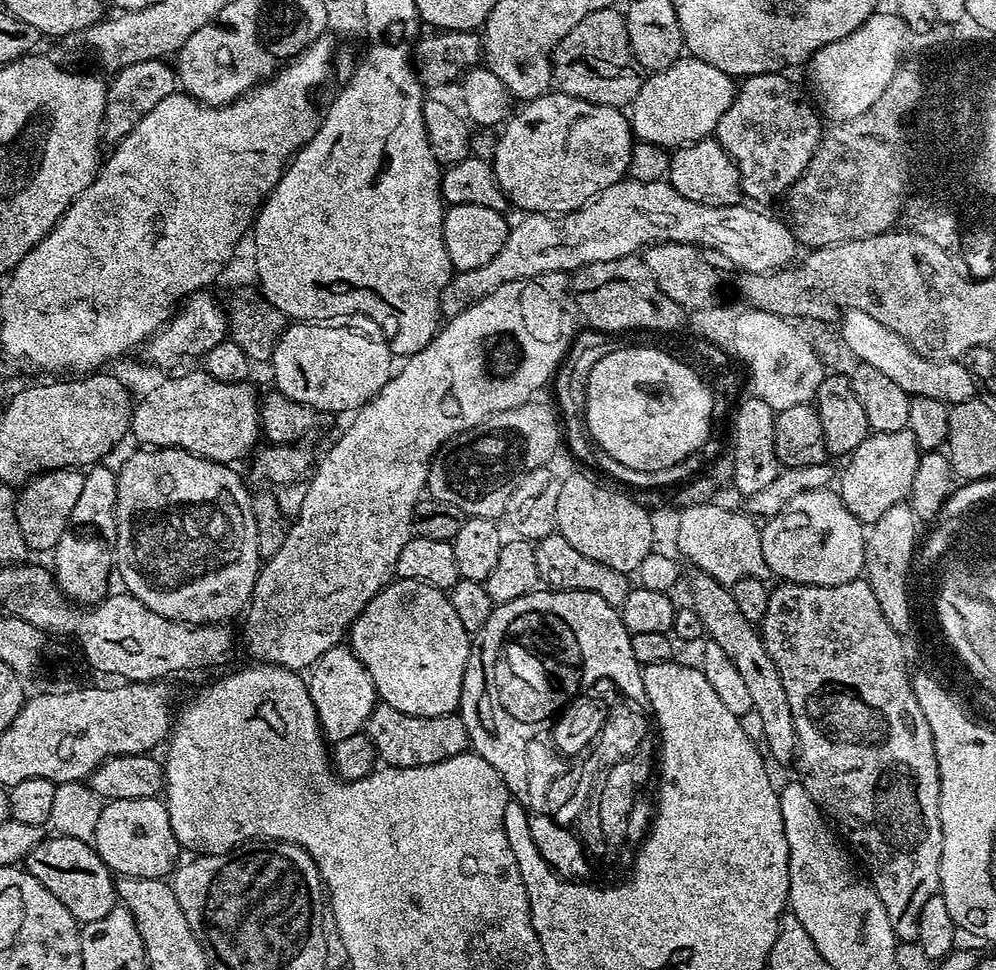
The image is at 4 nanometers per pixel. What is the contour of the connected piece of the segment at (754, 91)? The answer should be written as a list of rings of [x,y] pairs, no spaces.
[[[763,72],[739,81],[734,102],[730,102],[730,110],[722,114],[714,139],[736,163],[741,193],[757,205],[768,206],[764,204],[779,196],[780,199],[787,197],[791,187],[807,170],[819,146],[821,133],[822,117],[805,89],[800,89],[780,72]]]

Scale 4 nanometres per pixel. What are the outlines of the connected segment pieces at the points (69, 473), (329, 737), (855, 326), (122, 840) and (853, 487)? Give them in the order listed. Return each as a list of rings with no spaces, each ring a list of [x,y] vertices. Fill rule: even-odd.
[[[55,468],[32,477],[19,489],[16,496],[18,530],[22,530],[24,545],[35,552],[51,553],[62,534],[69,531],[74,514],[74,505],[82,495],[84,472],[78,468]]]
[[[341,643],[326,650],[326,654],[322,654],[322,658],[318,658],[307,669],[306,683],[325,741],[337,744],[342,742],[342,738],[350,738],[350,734],[365,731],[370,714],[378,703],[378,697],[368,668],[362,666],[351,647]]]
[[[849,308],[843,316],[844,321],[838,327],[843,347],[847,351],[849,348],[857,356],[855,359],[859,363],[882,370],[882,374],[888,375],[897,386],[902,386],[909,397],[937,399],[938,402],[951,406],[977,395],[977,381],[960,360],[931,360],[918,354],[918,350],[914,350],[901,336],[894,334],[894,330],[882,326],[882,322],[874,322],[874,318],[870,318],[870,314],[862,314],[862,310]]]
[[[160,798],[107,801],[98,818],[91,843],[102,862],[117,877],[159,880],[167,877],[177,867],[182,856],[180,844],[174,838],[174,830],[170,830],[168,807]]]
[[[908,427],[868,435],[853,452],[848,453],[843,461],[844,469],[838,472],[838,491],[846,510],[870,526],[882,516],[882,510],[907,501],[910,486],[914,486],[920,453],[918,442]]]

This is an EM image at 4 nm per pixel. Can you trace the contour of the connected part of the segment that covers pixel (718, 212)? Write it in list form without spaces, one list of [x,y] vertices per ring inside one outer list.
[[[625,178],[614,182],[614,186],[606,186],[595,200],[573,212],[521,215],[521,220],[511,225],[502,250],[498,250],[486,266],[453,275],[442,294],[440,306],[443,315],[451,318],[496,292],[498,286],[506,282],[547,272],[571,274],[594,262],[635,256],[654,244],[695,244],[701,249],[713,248],[726,254],[733,269],[740,272],[775,272],[797,259],[798,243],[783,219],[775,220],[764,212],[767,211],[744,202],[734,206],[702,206],[690,202],[682,198],[667,179],[638,182]]]

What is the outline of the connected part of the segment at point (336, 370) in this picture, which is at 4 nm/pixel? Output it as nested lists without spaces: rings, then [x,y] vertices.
[[[292,322],[285,327],[284,333],[276,343],[276,349],[270,361],[272,380],[275,391],[286,394],[286,398],[294,398],[294,402],[302,402],[320,412],[348,412],[355,414],[365,408],[375,396],[390,382],[394,374],[394,357],[388,344],[375,335],[363,336],[352,328],[336,328],[332,322]]]

